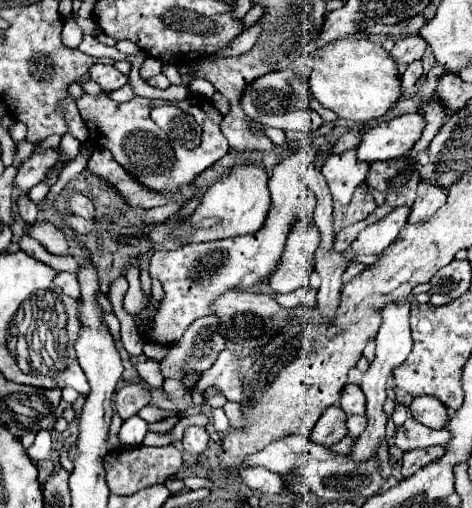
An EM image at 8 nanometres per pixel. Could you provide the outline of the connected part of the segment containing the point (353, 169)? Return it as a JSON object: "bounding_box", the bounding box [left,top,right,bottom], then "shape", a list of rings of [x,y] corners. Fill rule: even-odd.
{"bounding_box":[322,150,370,204],"shape":[[[346,150],[330,156],[322,166],[322,174],[326,178],[332,198],[340,204],[348,204],[354,188],[366,180],[368,168],[370,164],[360,162],[356,150]]]}

